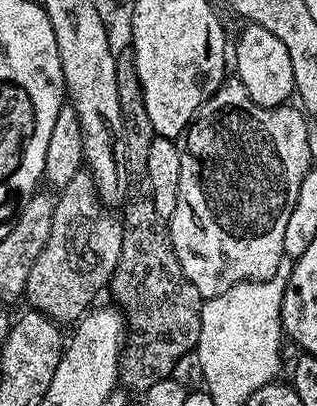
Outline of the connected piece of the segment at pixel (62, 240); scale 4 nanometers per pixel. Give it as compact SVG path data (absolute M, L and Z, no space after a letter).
M88 169L75 172L67 185L60 187L53 204L51 236L47 236L47 244L43 244L43 252L39 252L35 264L31 264L31 273L27 276L27 288L23 298L24 301L29 301L28 305L32 309L47 315L58 324L76 324L89 313L96 303L93 301L96 300L97 293L112 283L113 273L119 264L119 252L123 248L121 218L113 214L116 213L103 205L97 194L97 185Z

